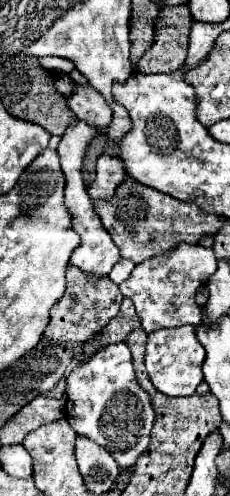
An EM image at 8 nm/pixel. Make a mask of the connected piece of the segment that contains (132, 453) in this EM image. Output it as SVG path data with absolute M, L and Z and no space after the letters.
M120 342L102 348L84 366L74 368L66 378L66 384L66 420L72 430L78 436L104 446L122 470L132 468L150 444L155 413L148 392L136 382L128 346Z

